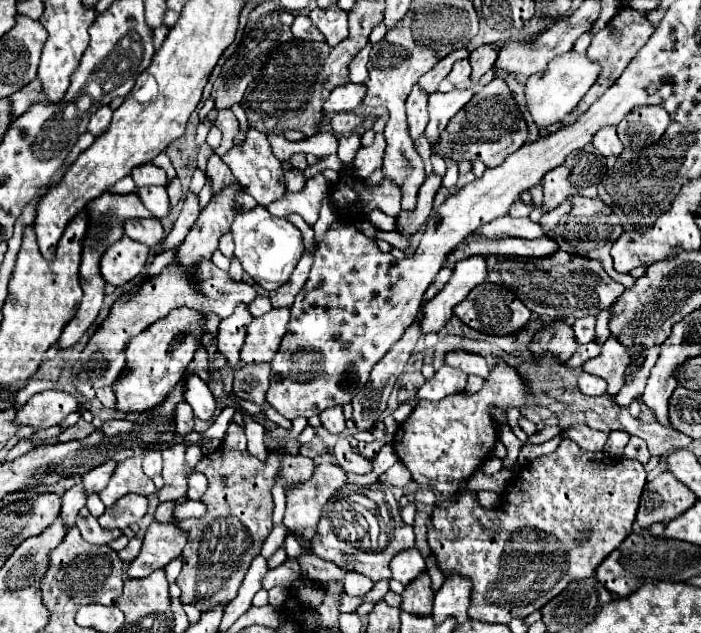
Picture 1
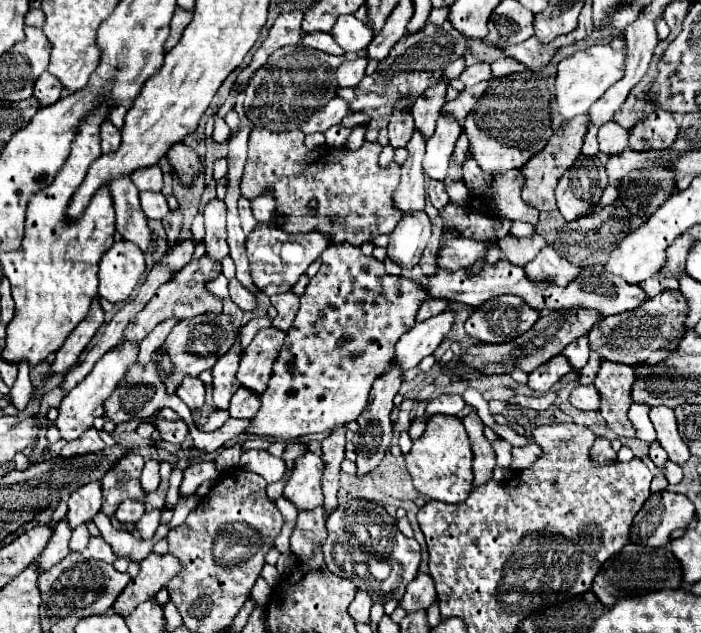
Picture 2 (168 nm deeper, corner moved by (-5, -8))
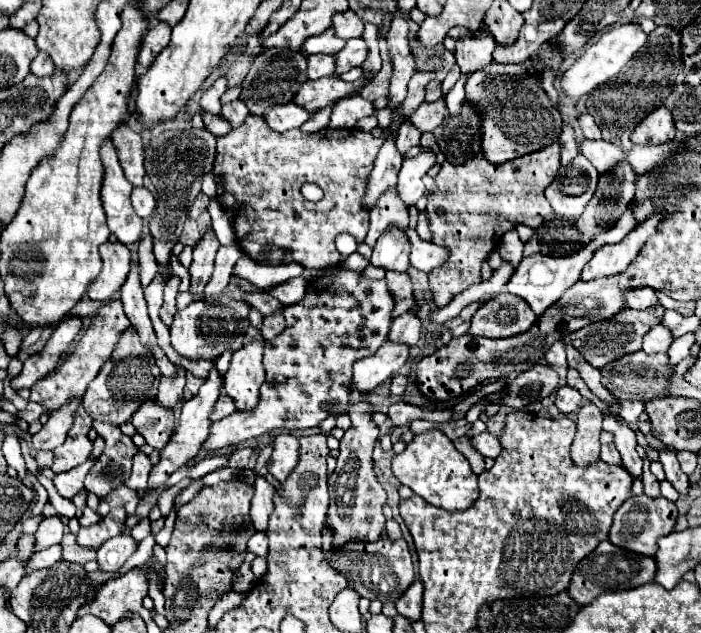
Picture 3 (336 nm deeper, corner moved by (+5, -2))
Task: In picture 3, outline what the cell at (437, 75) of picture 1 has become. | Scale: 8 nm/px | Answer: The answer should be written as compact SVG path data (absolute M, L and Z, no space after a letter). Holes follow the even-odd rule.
M404 122L404 126L400 126L398 130L396 146L404 154L410 146L420 146L420 138L422 138L422 132L412 122Z

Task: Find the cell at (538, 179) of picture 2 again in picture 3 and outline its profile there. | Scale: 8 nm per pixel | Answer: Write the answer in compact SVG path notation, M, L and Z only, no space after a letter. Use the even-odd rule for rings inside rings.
M552 142L536 154L504 162L504 166L496 166L482 156L472 156L466 164L460 166L450 162L442 164L442 170L434 178L438 190L430 196L426 206L430 230L434 236L432 242L444 244L452 252L450 260L440 270L432 270L432 274L428 274L430 296L438 306L446 306L468 286L482 282L480 264L488 252L496 248L498 238L506 230L520 222L528 224L530 228L536 228L544 222L544 218L552 212L552 206L548 206L548 200L544 198L544 190L556 176L558 168L560 142ZM438 206L444 208L444 214L436 214Z

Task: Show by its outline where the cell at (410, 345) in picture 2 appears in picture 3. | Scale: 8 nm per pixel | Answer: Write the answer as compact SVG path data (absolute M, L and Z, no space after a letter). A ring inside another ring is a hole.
M386 340L374 356L362 358L354 366L352 388L360 392L372 392L378 384L388 380L392 374L398 372L410 360L410 346Z

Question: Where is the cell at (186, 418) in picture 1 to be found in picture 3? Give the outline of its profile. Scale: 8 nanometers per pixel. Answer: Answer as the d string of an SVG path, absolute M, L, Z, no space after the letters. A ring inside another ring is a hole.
M152 400L144 402L144 406L140 406L140 410L136 410L136 414L130 418L130 422L138 430L138 434L142 434L146 438L146 442L150 446L154 446L156 450L162 450L168 444L168 440L172 438L174 428L176 428L174 412L158 406Z

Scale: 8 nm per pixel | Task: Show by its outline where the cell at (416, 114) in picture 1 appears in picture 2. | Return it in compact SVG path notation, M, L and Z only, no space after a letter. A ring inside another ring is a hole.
M414 130L412 140L408 142L408 160L402 164L402 180L394 190L394 208L402 214L424 212L424 174L422 174L422 158L426 142L418 130Z

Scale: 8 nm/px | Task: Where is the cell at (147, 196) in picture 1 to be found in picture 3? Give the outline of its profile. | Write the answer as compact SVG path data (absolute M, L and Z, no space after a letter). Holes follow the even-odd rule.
M144 186L132 188L132 206L134 206L134 210L136 210L138 216L148 218L154 212L154 208L156 208L156 198Z

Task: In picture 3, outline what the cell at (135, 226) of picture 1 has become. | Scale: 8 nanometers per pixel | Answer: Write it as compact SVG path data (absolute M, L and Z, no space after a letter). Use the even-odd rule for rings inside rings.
M112 138L102 142L100 158L104 164L104 182L100 194L108 216L108 228L122 244L138 242L142 234L142 218L136 216L136 212L132 210L130 204L132 184L122 174L122 166L118 162Z

